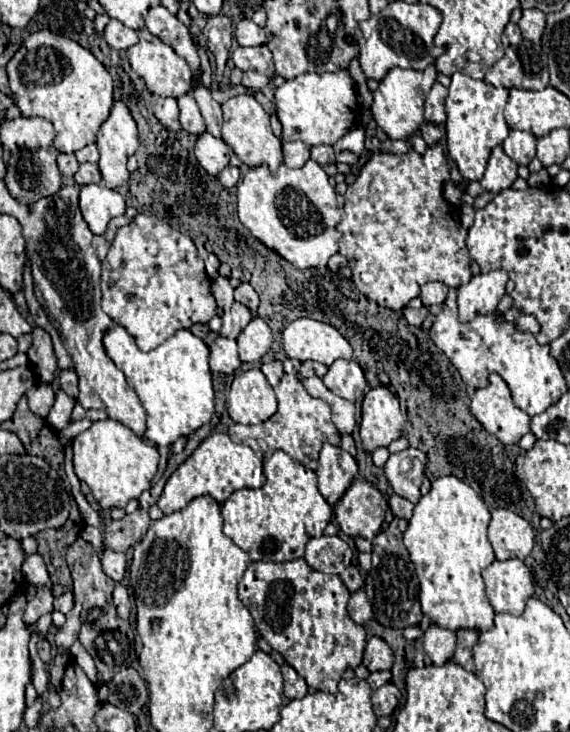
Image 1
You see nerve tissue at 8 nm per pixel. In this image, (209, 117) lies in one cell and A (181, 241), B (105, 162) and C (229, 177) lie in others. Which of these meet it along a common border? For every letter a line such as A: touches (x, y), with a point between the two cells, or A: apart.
A: apart
B: apart
C: apart

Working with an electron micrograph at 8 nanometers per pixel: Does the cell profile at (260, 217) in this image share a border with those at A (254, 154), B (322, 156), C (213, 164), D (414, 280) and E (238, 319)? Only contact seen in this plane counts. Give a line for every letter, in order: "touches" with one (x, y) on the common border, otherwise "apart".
A: touches (267, 167)
B: touches (316, 162)
C: apart
D: touches (339, 230)
E: apart

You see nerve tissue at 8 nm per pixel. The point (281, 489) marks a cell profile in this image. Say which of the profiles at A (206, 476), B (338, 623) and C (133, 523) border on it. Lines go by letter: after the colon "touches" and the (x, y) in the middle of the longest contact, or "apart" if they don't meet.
A: touches (263, 473)
B: touches (277, 562)
C: apart

